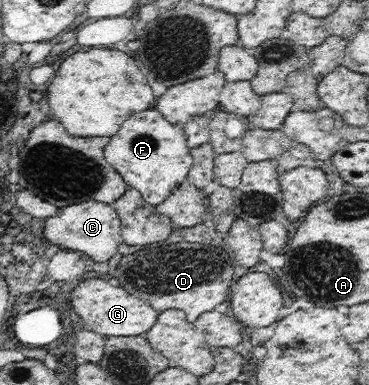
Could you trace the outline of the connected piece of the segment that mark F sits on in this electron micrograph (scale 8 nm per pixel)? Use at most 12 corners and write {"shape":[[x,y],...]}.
{"shape":[[137,112],[104,157],[149,204],[194,164],[182,125]]}

